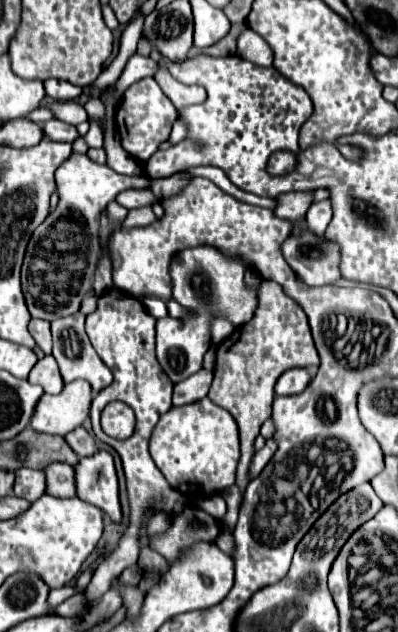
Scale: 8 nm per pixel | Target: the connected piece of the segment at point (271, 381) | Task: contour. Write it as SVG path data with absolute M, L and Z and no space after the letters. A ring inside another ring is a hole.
M262 280L258 286L258 308L254 318L238 326L234 334L216 348L214 382L208 392L208 398L212 398L214 404L226 408L240 428L242 458L236 476L240 490L248 486L248 466L254 454L254 438L260 434L260 426L272 414L276 380L292 366L317 370L319 365L320 358L314 348L306 312L282 290L282 286L278 286L278 282Z

